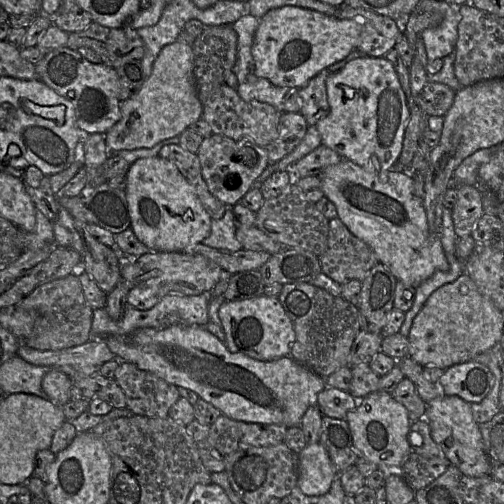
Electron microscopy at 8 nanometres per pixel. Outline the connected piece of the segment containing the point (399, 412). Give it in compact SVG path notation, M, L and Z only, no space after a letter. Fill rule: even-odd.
M374 391L362 399L358 405L346 416L353 444L360 456L376 464L385 477L400 475L401 467L408 456L413 452L410 444L411 421L407 409L384 391Z

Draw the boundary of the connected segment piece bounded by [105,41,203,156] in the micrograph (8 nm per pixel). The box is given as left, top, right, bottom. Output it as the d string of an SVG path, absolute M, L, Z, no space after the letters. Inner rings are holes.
M175 41L164 46L154 61L152 73L142 86L121 102L121 118L106 133L111 153L136 148L152 148L159 142L179 135L201 119L203 105L198 97L194 77L192 46Z

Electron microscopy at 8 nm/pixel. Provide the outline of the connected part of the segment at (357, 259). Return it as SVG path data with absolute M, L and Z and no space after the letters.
M339 217L329 220L328 246L318 258L322 272L339 284L353 279L362 282L379 263L372 248L356 237Z

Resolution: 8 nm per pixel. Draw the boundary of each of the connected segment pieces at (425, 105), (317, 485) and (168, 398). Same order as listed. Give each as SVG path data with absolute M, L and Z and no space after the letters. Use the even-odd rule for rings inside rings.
M428 82L415 97L415 102L426 116L444 117L451 108L456 91L442 83Z
M319 442L308 443L298 454L298 469L297 487L308 496L326 494L337 474L327 450Z
M121 361L115 371L114 380L119 384L126 396L127 408L132 414L146 417L166 418L170 408L181 397L178 387L169 384L153 373L139 369L136 365Z

